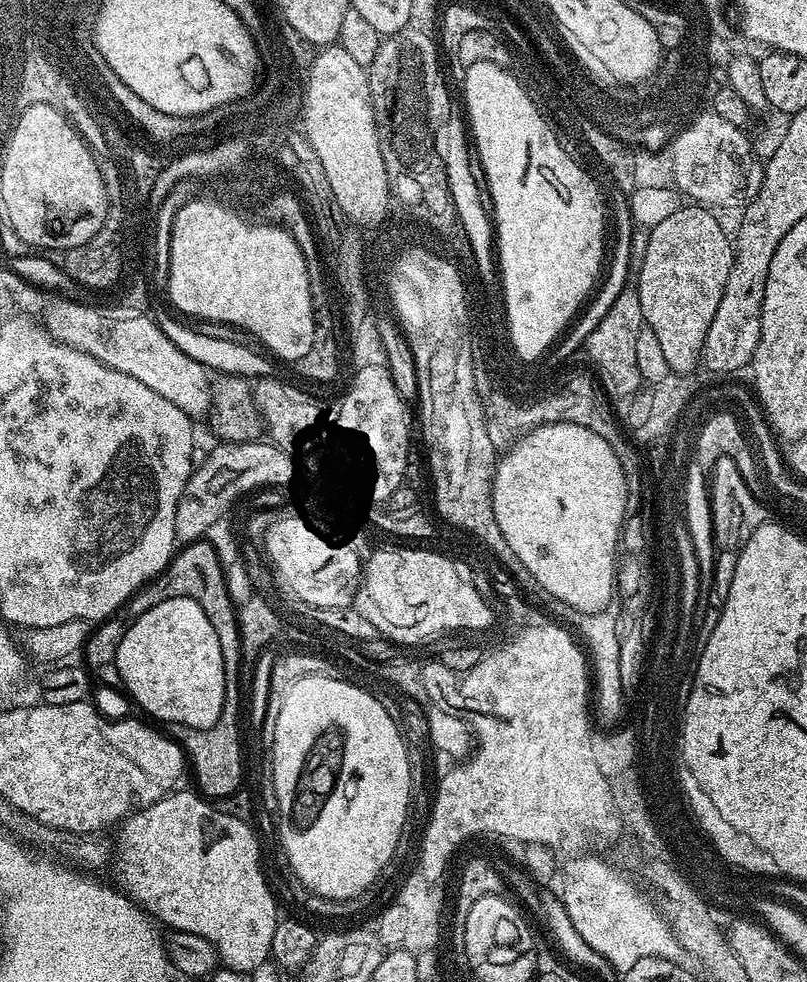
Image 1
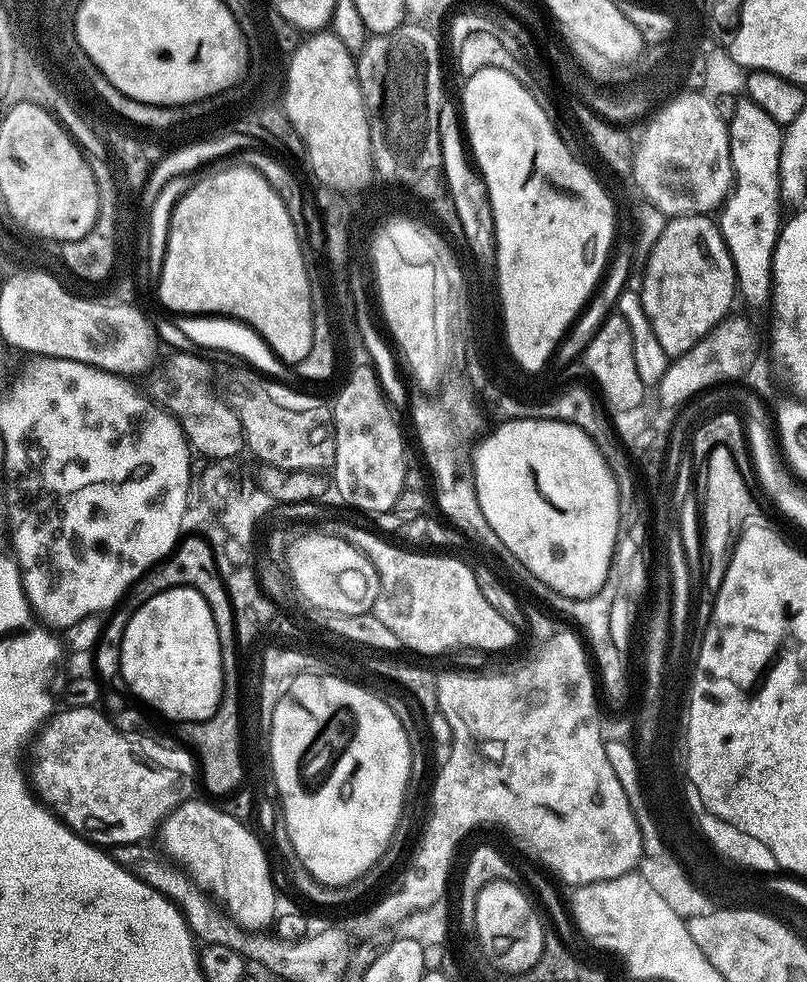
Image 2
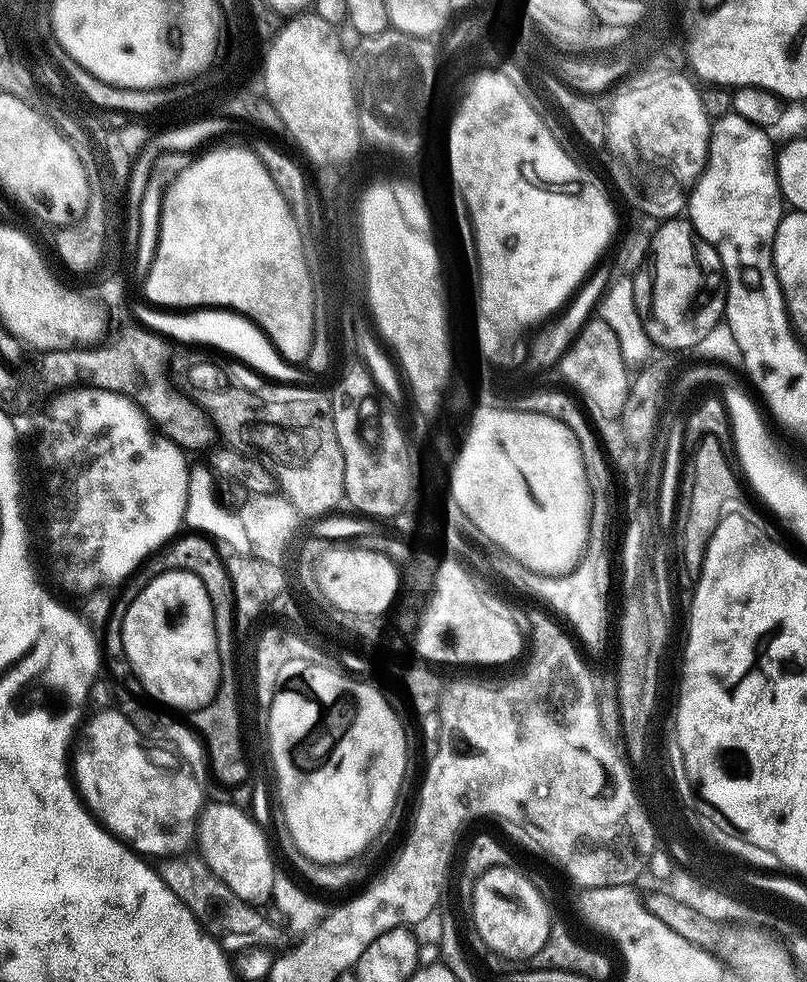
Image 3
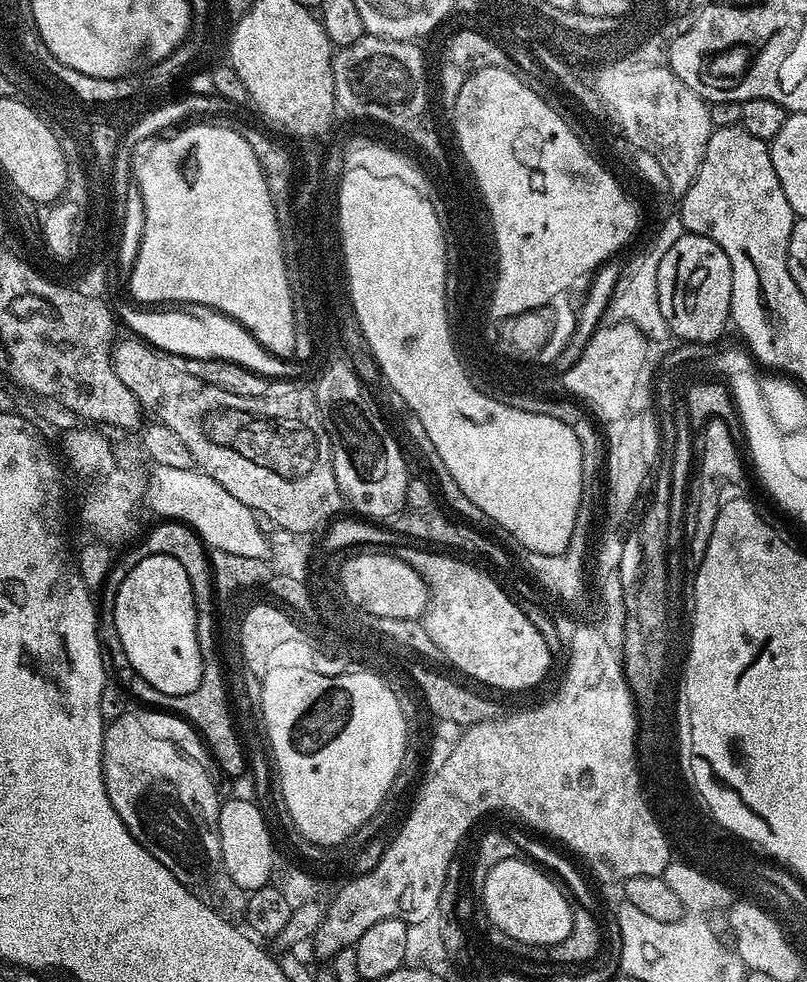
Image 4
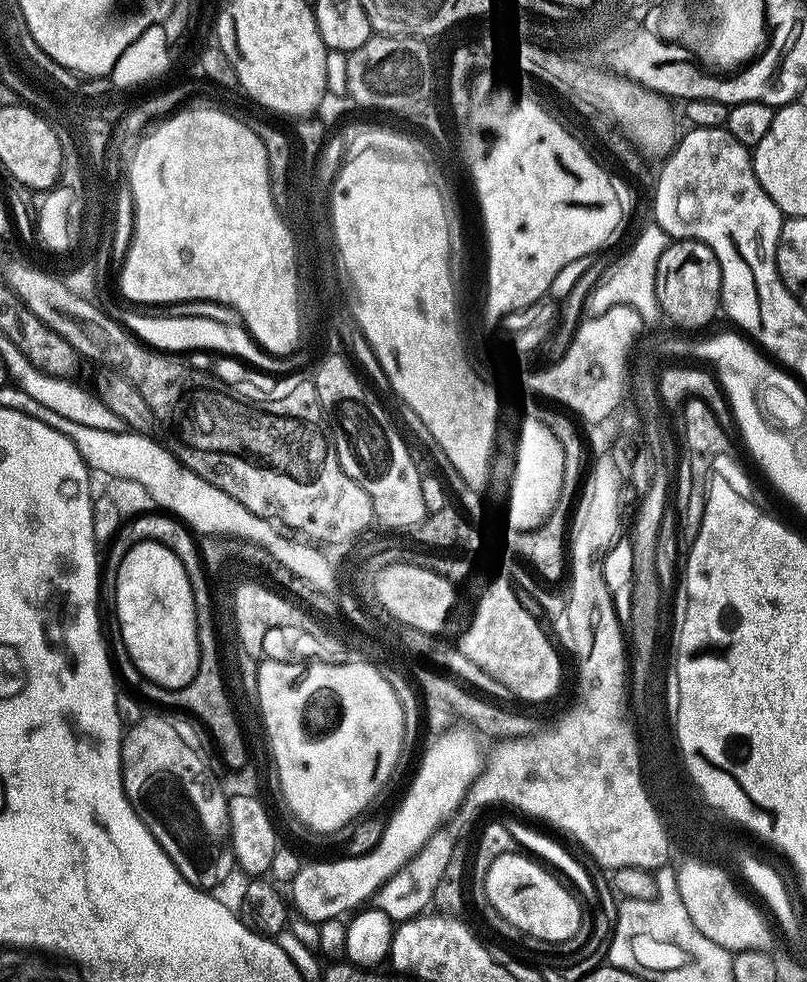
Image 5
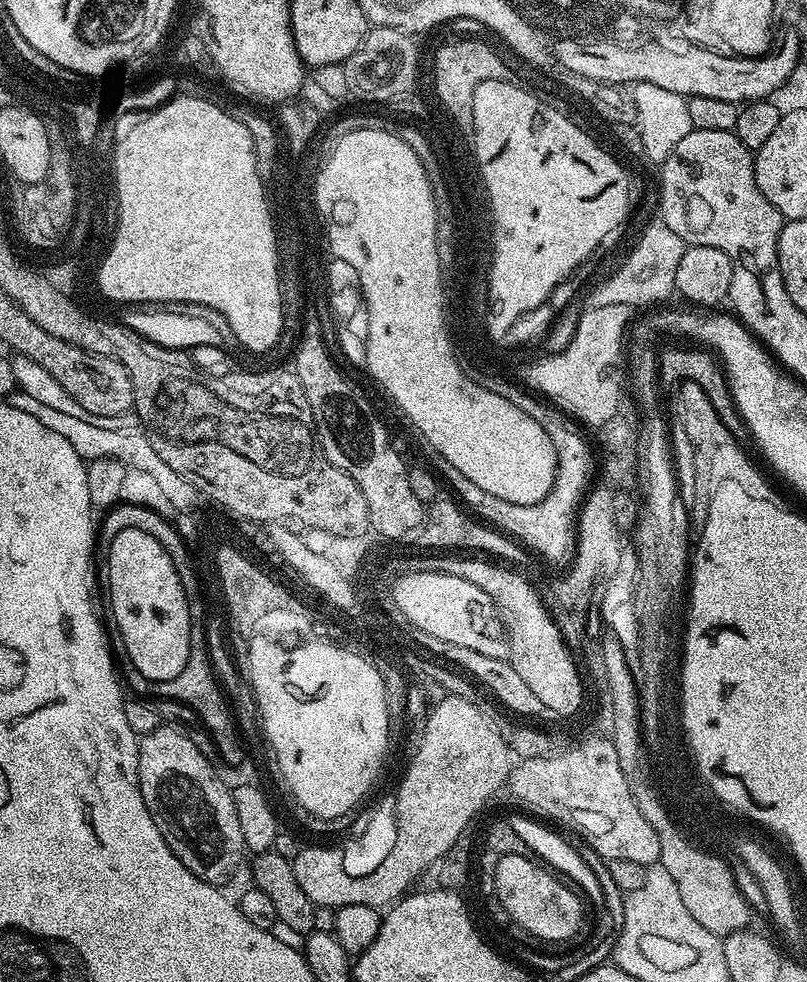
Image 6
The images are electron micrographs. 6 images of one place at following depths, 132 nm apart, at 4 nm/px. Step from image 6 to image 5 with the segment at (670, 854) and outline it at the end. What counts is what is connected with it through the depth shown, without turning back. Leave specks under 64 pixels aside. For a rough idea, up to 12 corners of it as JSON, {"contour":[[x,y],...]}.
{"contour":[[716,866],[677,871],[690,922],[733,954],[772,932]]}

